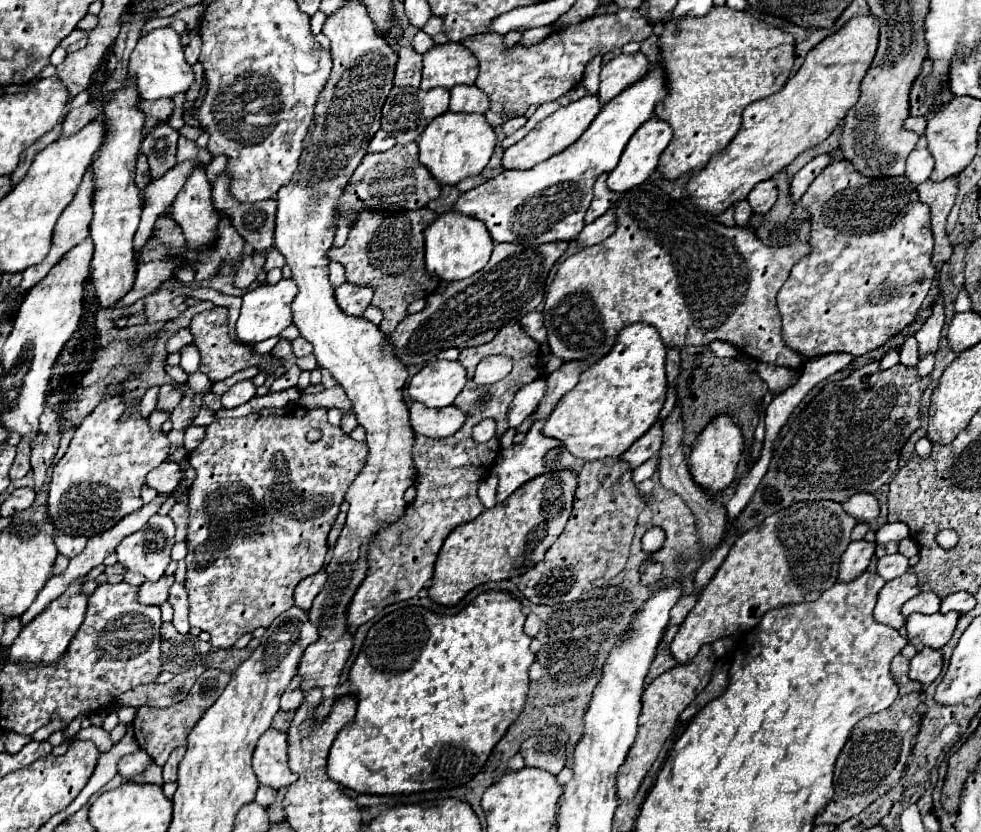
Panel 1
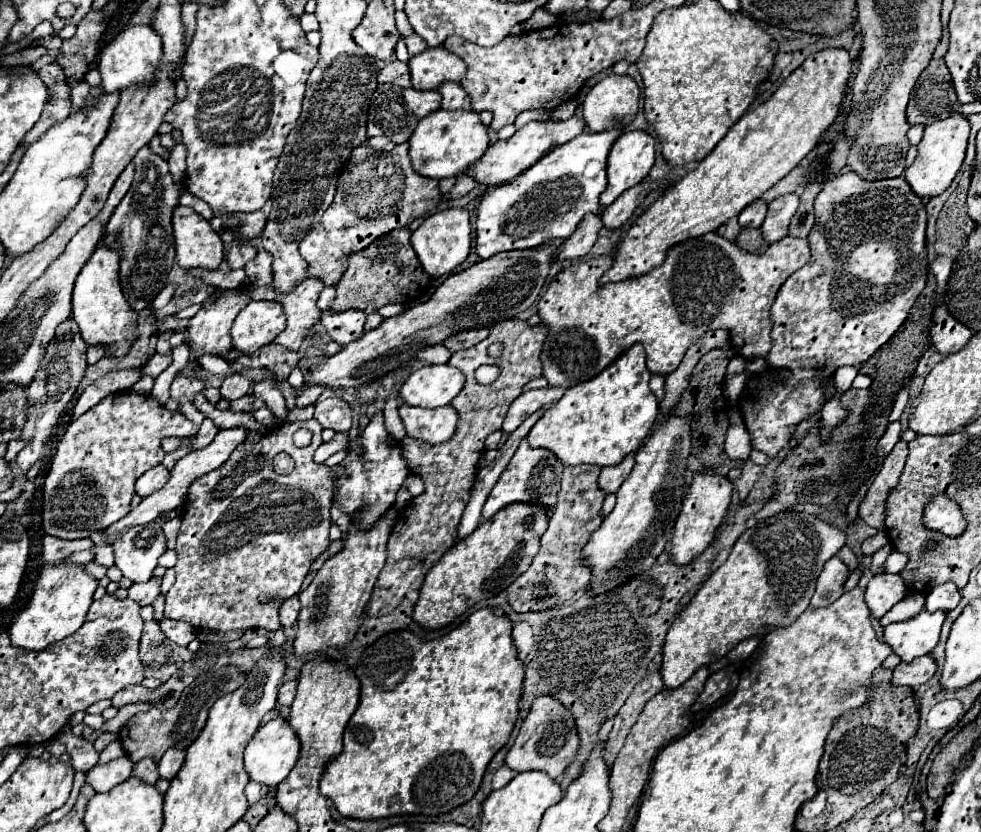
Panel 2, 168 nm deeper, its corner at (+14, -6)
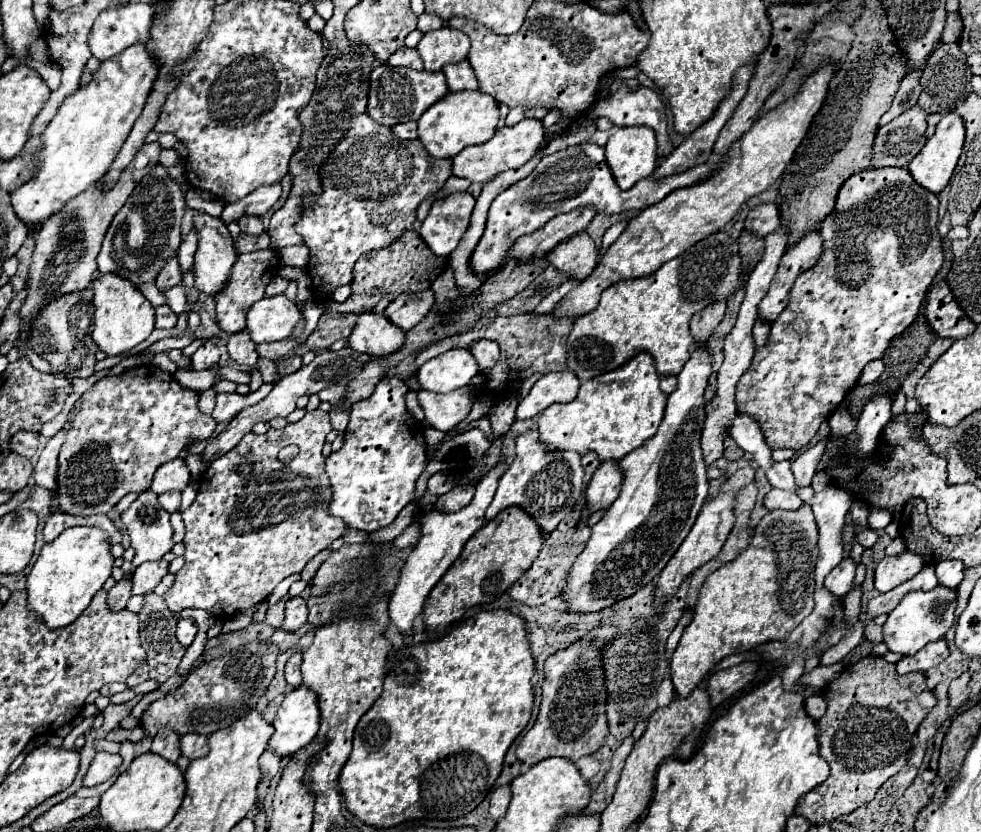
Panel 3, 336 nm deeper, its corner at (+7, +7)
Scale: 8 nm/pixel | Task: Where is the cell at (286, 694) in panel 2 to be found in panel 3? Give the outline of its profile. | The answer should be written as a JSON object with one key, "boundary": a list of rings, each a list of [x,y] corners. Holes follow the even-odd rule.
{"boundary":[[[296,651],[288,663],[286,663],[286,681],[292,687],[300,687],[302,685],[302,673],[300,673],[300,665],[302,665],[302,653]]]}

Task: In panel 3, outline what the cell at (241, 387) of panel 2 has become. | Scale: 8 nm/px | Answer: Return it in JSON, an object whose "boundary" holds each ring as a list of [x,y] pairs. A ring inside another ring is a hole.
{"boundary":[[[242,329],[240,333],[230,335],[226,347],[228,347],[228,353],[230,353],[232,361],[242,363],[242,365],[256,365],[256,361],[258,361],[256,343],[248,337],[246,329]]]}

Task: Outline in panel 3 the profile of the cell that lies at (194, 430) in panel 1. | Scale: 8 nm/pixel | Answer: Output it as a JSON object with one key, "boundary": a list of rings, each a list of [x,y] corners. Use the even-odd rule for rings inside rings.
{"boundary":[[[262,385],[258,391],[248,393],[248,395],[238,395],[238,393],[218,393],[216,397],[216,409],[212,413],[212,417],[222,423],[232,419],[236,413],[240,413],[244,407],[248,405],[256,405],[258,401],[262,401],[268,393],[272,391],[272,385]]]}

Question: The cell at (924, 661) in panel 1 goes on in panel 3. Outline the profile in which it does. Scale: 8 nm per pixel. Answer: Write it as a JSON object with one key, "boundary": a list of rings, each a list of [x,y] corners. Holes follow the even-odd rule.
{"boundary":[[[938,639],[938,641],[924,645],[916,655],[902,657],[896,663],[896,669],[898,669],[898,675],[906,675],[906,673],[912,673],[912,671],[926,673],[928,669],[942,663],[948,655],[950,655],[950,651],[948,651],[948,645],[946,645],[946,639]]]}

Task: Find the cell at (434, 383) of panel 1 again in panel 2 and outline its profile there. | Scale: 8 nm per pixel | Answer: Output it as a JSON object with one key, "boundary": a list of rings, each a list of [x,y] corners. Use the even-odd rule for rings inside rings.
{"boundary":[[[449,364],[423,366],[403,382],[401,398],[409,406],[439,408],[447,406],[461,392],[463,384],[465,376],[461,370]]]}

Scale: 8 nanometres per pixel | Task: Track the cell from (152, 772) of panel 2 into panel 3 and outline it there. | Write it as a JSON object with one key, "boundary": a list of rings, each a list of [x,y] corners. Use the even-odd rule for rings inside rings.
{"boundary":[[[160,729],[152,741],[150,751],[162,755],[168,761],[178,761],[178,757],[180,757],[180,735],[172,729]]]}

